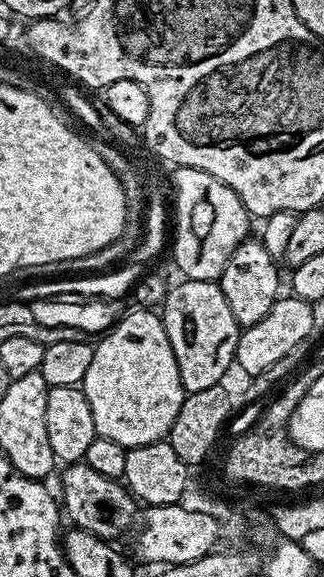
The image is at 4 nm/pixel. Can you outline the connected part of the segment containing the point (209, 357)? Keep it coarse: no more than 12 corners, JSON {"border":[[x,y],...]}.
{"border":[[214,281],[161,306],[184,394],[232,368],[241,326]]}

